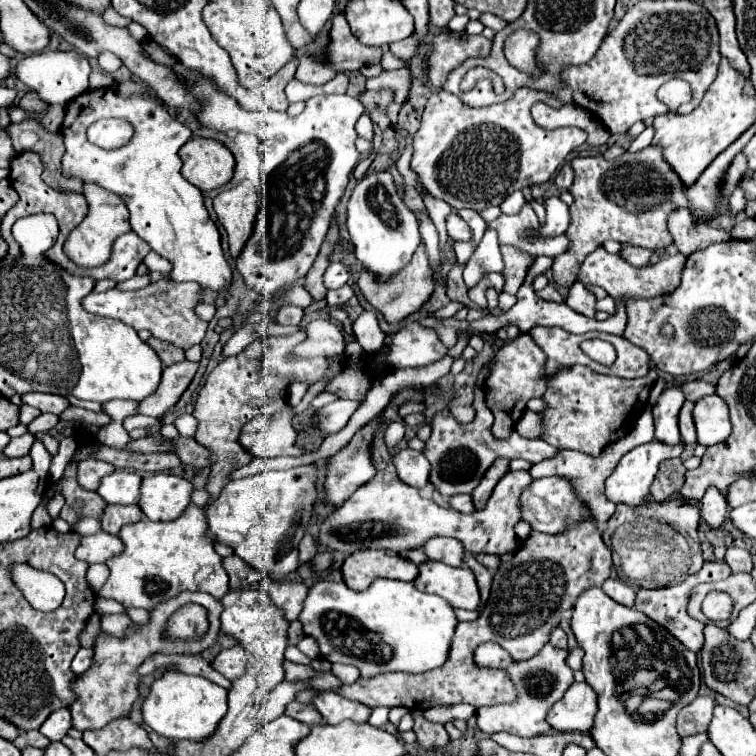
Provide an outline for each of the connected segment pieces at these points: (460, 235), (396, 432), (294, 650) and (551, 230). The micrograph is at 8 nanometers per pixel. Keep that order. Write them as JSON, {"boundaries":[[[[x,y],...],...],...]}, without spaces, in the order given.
{"boundaries":[[[[450,213],[446,217],[446,229],[448,229],[450,239],[458,239],[458,241],[470,239],[470,229],[468,229],[468,225],[464,223],[464,219],[458,213]]],[[[401,422],[388,423],[384,433],[384,440],[389,449],[396,447],[404,438],[405,426]]],[[[288,647],[286,653],[284,653],[284,657],[286,657],[288,661],[294,661],[294,663],[304,663],[304,665],[310,665],[310,663],[312,663],[312,659],[306,657],[298,647]]],[[[548,197],[544,201],[546,207],[546,221],[536,229],[538,237],[558,237],[568,229],[570,215],[568,215],[568,205],[558,201],[558,197]]]]}

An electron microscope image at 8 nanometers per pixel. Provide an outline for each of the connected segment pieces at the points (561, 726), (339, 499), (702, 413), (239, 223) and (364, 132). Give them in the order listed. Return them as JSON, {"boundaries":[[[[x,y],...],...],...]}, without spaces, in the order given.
{"boundaries":[[[[574,683],[564,693],[564,697],[554,703],[550,709],[546,721],[556,731],[582,731],[588,733],[594,715],[596,715],[596,693],[592,693],[592,687],[588,683]]],[[[376,419],[364,425],[352,437],[352,441],[330,459],[330,469],[324,481],[324,489],[328,503],[332,503],[334,507],[344,503],[360,485],[364,485],[376,475],[368,449],[374,431],[376,431]]],[[[702,397],[696,401],[692,409],[696,433],[698,433],[698,443],[700,445],[716,445],[724,443],[728,435],[732,433],[732,425],[728,419],[728,407],[726,403],[718,397]]],[[[250,181],[222,191],[214,197],[214,211],[228,233],[230,255],[236,259],[252,235],[258,213],[258,189]]],[[[365,113],[356,122],[355,130],[360,137],[363,137],[369,141],[373,140],[373,123],[370,117],[368,117],[368,115],[366,115]]]]}

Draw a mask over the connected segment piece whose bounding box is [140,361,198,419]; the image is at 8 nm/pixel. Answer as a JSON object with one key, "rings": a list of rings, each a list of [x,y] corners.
{"rings":[[[182,361],[166,367],[162,371],[162,381],[158,385],[158,391],[152,397],[146,397],[144,401],[140,401],[140,413],[160,419],[162,413],[172,405],[176,405],[180,395],[188,389],[196,369],[198,369],[198,363],[190,363],[190,361]]]}

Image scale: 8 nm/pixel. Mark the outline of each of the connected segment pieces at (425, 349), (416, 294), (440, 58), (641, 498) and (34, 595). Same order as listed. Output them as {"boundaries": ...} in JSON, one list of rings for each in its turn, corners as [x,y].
{"boundaries":[[[[410,323],[392,337],[390,353],[384,355],[384,363],[394,369],[422,367],[442,359],[447,352],[448,348],[442,345],[436,329]]],[[[418,247],[418,251],[414,253],[412,261],[388,283],[376,283],[374,275],[368,271],[360,271],[360,279],[358,279],[360,291],[364,295],[364,299],[384,315],[384,319],[388,321],[388,325],[400,323],[404,321],[408,315],[416,313],[432,295],[434,285],[430,281],[430,267],[428,267],[428,259],[424,255],[424,247]]],[[[440,31],[432,39],[432,51],[428,55],[428,83],[440,87],[454,67],[464,63],[468,57],[488,57],[490,47],[492,41],[484,35]]],[[[650,441],[644,443],[636,449],[630,450],[622,457],[613,473],[606,479],[606,497],[612,503],[624,503],[632,507],[640,507],[640,505],[648,505],[648,495],[650,495],[650,485],[652,479],[658,471],[658,463],[670,457],[680,457],[682,453],[682,443],[676,447],[668,447],[660,441]]],[[[12,565],[14,583],[24,593],[26,601],[38,611],[56,611],[64,599],[64,585],[50,573],[34,573],[28,565]]]]}

